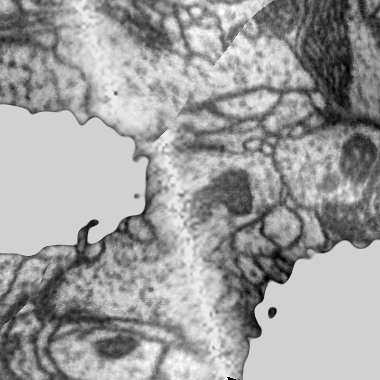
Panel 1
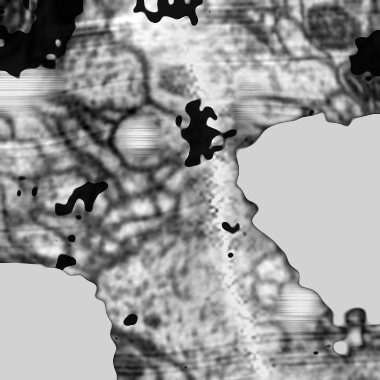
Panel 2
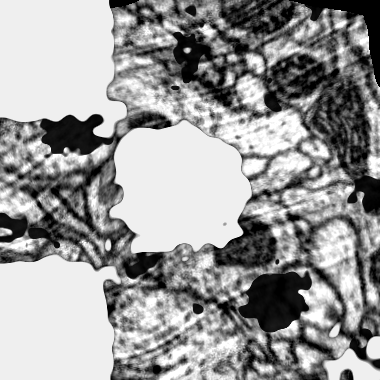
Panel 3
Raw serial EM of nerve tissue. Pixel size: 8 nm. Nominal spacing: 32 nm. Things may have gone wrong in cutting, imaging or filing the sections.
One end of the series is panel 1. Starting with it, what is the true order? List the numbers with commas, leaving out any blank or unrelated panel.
1, 3, 2

